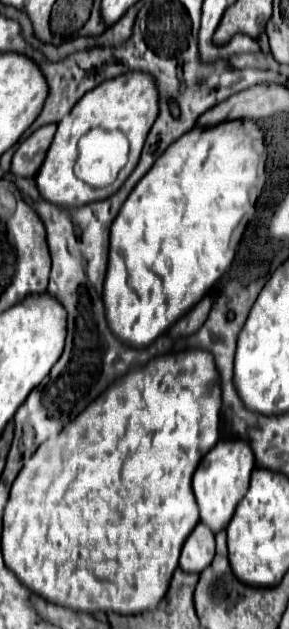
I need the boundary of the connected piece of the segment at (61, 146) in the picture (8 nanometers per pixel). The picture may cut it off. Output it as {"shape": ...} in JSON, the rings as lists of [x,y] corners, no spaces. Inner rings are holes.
{"shape":[[[130,71],[130,73],[118,75],[110,81],[100,83],[96,89],[86,93],[74,105],[74,109],[58,123],[58,131],[56,131],[56,137],[54,137],[50,149],[48,149],[46,161],[36,175],[36,185],[40,189],[40,195],[46,201],[50,201],[54,205],[62,205],[62,207],[80,207],[80,205],[86,205],[92,201],[102,201],[102,199],[114,195],[122,187],[122,183],[128,179],[132,169],[138,165],[140,151],[144,147],[146,135],[148,135],[150,127],[154,125],[156,117],[158,117],[158,89],[156,89],[154,77],[150,73]],[[94,127],[102,127],[108,131],[120,129],[130,141],[130,159],[128,159],[126,167],[120,171],[118,179],[112,185],[102,187],[102,189],[94,189],[94,187],[82,183],[74,175],[74,163],[78,159],[78,139]]]}

